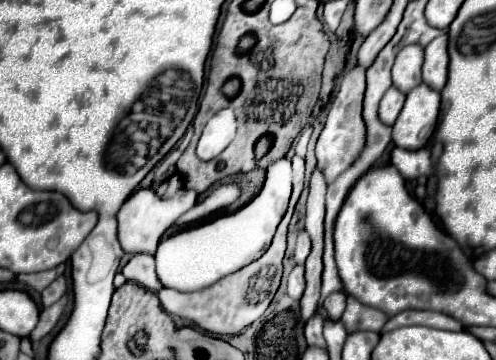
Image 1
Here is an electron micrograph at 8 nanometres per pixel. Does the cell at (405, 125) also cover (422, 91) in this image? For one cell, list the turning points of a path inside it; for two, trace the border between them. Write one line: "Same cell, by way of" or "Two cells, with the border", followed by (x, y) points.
Same cell, by way of (409, 126)

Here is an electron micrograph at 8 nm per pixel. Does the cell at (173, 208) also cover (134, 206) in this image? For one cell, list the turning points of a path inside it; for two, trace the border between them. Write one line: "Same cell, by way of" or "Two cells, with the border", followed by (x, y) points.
Same cell, by way of (153, 209)

